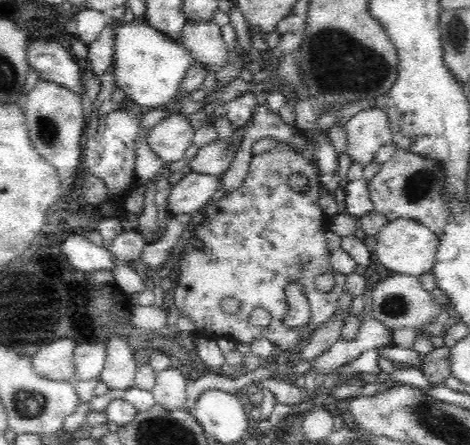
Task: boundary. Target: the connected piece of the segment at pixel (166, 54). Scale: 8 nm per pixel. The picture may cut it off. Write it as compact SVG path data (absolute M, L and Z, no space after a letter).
M134 19L126 25L112 24L115 29L115 85L124 93L124 97L133 99L138 106L165 108L177 101L176 94L188 69L194 65L194 56L190 50L184 48L182 40L174 40L168 34L154 28L148 20Z

